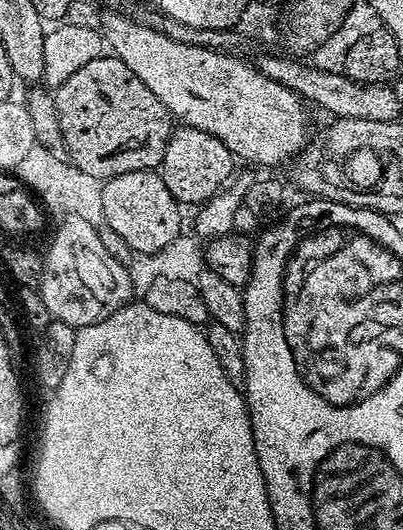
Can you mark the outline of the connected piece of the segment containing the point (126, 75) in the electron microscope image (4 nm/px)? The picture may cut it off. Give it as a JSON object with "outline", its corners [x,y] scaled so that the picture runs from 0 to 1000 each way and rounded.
{"outline":[[[253,106],[196,128],[161,157],[139,164],[132,187],[161,275],[171,281],[171,306],[211,326],[213,338],[268,340],[305,332],[305,325],[337,321],[390,321],[400,311],[419,258],[434,243],[434,225],[402,196],[395,181],[305,121],[288,106]]]}

